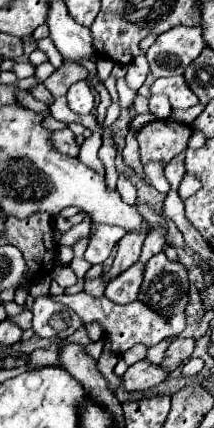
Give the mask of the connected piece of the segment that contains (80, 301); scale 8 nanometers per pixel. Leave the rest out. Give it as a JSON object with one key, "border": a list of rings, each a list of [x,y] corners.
{"border":[[[80,292],[80,294],[74,294],[74,296],[48,296],[68,308],[72,308],[80,318],[82,322],[100,322],[102,328],[104,328],[104,334],[106,338],[112,340],[112,350],[116,354],[122,354],[126,352],[128,348],[132,348],[134,344],[142,342],[142,344],[148,344],[148,346],[154,346],[158,344],[160,340],[168,338],[168,336],[176,336],[184,330],[184,314],[176,314],[176,316],[168,316],[168,318],[162,318],[162,316],[154,316],[154,312],[150,312],[150,308],[146,308],[142,302],[130,302],[130,304],[114,304],[110,302],[108,298],[92,298],[88,296],[86,292]]]}

